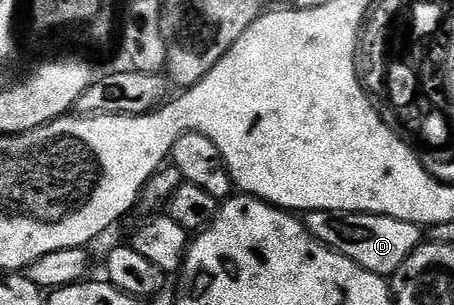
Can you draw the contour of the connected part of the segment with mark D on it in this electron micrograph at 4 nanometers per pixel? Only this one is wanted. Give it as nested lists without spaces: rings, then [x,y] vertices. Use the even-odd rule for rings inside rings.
[[[311,211],[306,214],[305,224],[318,241],[384,279],[398,273],[405,259],[409,259],[409,255],[413,255],[413,251],[425,241],[424,230],[412,221],[380,213],[337,213],[332,216],[330,213]]]

